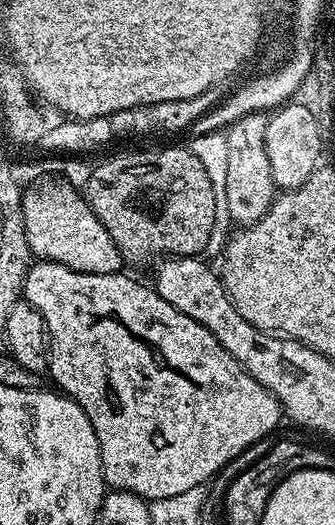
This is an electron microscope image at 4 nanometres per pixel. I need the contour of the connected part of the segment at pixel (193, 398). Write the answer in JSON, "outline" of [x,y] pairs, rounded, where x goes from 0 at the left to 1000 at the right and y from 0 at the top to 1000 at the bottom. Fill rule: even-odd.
{"outline":[[[113,495],[107,501],[90,503],[87,507],[87,520],[75,526],[69,566],[72,571],[101,581],[104,587],[122,594],[134,610],[134,632],[146,646],[146,701],[140,710],[143,716],[158,716],[161,730],[155,728],[155,731],[167,735],[179,747],[191,749],[194,754],[209,756],[215,764],[236,768],[236,775],[248,775],[260,798],[272,798],[272,813],[284,813],[284,836],[296,836],[301,888],[313,899],[316,926],[334,928],[349,935],[400,939],[454,958],[475,950],[499,950],[510,943],[546,943],[546,935],[597,931],[615,922],[609,916],[618,916],[618,920],[633,918],[657,897],[704,876],[719,863],[737,859],[737,855],[749,853],[767,840],[785,838],[818,823],[812,817],[821,815],[836,802],[845,802],[845,781],[839,770],[830,768],[830,764],[666,663],[666,659],[660,659],[654,646],[642,646],[642,638],[630,638],[630,630],[618,630],[618,623],[582,615],[582,608],[570,608],[558,600],[546,600],[546,592],[510,585],[510,577],[499,577],[499,570],[487,570],[454,541],[430,543],[427,537],[406,535],[397,528],[373,526],[376,522],[370,518],[337,522],[239,520],[230,514],[215,514],[212,509],[182,499]],[[379,623],[385,623],[397,634],[409,634],[409,638],[433,642],[439,650],[451,650],[451,657],[475,661],[481,672],[504,684],[510,695],[534,695],[534,703],[540,703],[546,710],[558,710],[564,722],[576,722],[576,733],[546,733],[546,764],[558,760],[558,775],[546,775],[540,783],[558,790],[558,798],[534,798],[534,817],[487,821],[475,832],[457,832],[457,836],[445,836],[445,825],[439,825],[439,821],[433,821],[433,829],[427,829],[421,836],[397,836],[397,832],[391,832],[379,821],[367,821],[367,817],[319,817],[307,806],[319,806],[319,794],[325,794],[331,779],[319,775],[319,768],[278,768],[278,760],[307,760],[307,756],[313,756],[313,741],[284,741],[284,737],[278,737],[278,730],[284,730],[284,688],[290,688],[290,707],[296,707],[301,699],[319,703],[319,699],[313,699],[313,688],[319,688],[319,680],[331,676],[331,650],[337,650],[331,642],[337,642],[337,634],[343,634],[343,642],[367,642],[367,634],[379,630]]]}

